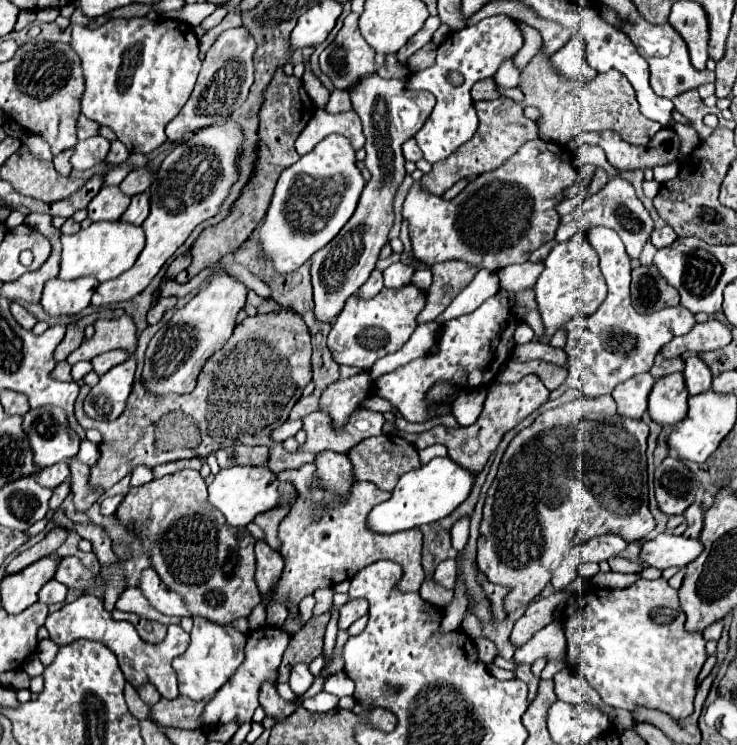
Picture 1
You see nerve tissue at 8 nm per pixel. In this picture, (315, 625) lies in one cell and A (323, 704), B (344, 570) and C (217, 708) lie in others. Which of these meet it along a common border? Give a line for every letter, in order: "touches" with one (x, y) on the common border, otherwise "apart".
A: apart
B: apart
C: touches (282, 657)

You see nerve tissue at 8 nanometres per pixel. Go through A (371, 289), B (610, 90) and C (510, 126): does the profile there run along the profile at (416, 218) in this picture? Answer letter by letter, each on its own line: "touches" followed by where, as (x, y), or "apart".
A: apart
B: touches (551, 141)
C: touches (504, 161)

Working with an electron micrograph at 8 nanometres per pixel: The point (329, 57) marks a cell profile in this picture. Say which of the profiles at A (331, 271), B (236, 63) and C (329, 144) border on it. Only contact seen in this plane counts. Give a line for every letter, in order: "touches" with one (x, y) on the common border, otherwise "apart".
A: touches (360, 79)
B: apart
C: apart

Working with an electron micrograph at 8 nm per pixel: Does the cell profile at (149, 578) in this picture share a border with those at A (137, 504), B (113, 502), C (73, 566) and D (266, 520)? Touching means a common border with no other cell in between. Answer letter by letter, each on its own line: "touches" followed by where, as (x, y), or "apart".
A: touches (172, 590)
B: apart
C: apart
D: apart

